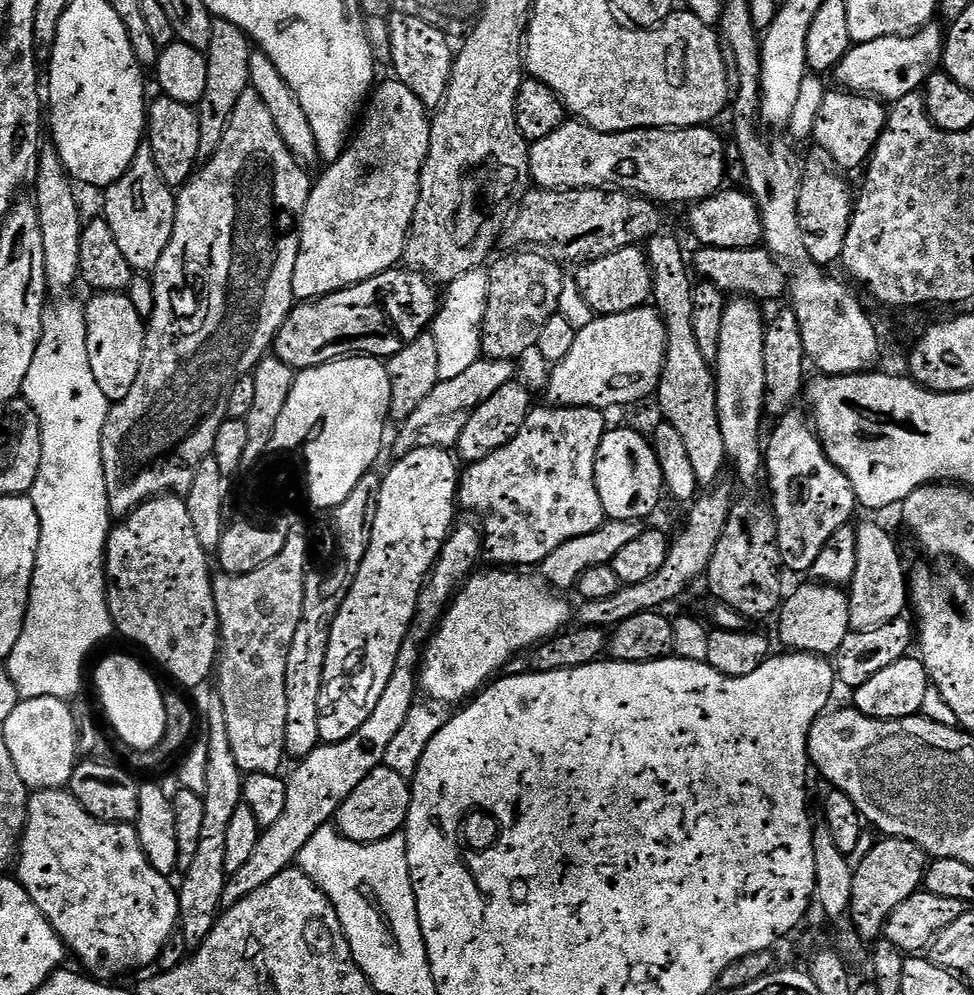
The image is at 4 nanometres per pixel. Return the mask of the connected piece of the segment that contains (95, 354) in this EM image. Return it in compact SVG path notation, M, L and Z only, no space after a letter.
M96 292L92 301L87 301L84 309L86 318L86 350L90 354L90 370L94 370L94 378L98 382L102 394L106 394L109 402L118 402L130 394L134 386L134 378L138 378L138 370L142 366L144 353L145 317L134 310L134 302L123 292Z

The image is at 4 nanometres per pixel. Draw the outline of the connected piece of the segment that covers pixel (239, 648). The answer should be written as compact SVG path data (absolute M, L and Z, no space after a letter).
M293 523L286 534L286 546L278 550L275 558L270 558L266 566L258 566L258 570L250 570L250 574L241 576L229 576L220 574L213 579L212 593L216 603L216 617L220 620L220 645L218 648L218 676L220 672L220 687L218 693L222 700L223 709L226 714L227 733L230 738L230 749L233 751L234 759L240 771L249 776L254 774L277 774L281 771L284 760L286 761L286 658L290 654L290 642L294 642L294 634L298 630L298 622L302 622L302 598L304 597L304 578L309 575L308 568L308 536L300 524Z

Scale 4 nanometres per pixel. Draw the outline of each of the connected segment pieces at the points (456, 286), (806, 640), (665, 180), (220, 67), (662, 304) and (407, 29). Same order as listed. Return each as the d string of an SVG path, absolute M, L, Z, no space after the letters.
M483 267L462 274L462 278L447 285L448 293L443 293L442 303L436 319L430 325L430 335L438 342L438 374L441 380L458 378L474 362L481 359L480 328L484 325L486 298L488 297L488 273Z
M807 582L801 588L796 588L792 596L785 595L778 609L780 616L780 640L785 649L793 652L811 652L814 656L825 658L835 657L838 646L846 639L846 634L852 631L850 626L850 602L844 588L834 588L831 584Z
M569 119L554 134L546 134L546 138L535 141L528 150L528 175L531 183L536 188L554 188L563 190L565 188L602 188L607 189L611 186L613 189L630 192L637 196L645 197L653 202L659 202L661 205L667 204L685 204L691 206L701 200L715 196L717 192L725 187L724 184L724 144L720 141L720 136L708 126L698 128L632 128L628 132L599 132L597 128L581 122L579 119Z
M213 19L210 46L206 53L206 94L202 94L198 105L201 157L210 157L218 150L222 134L226 134L226 126L234 114L234 106L238 106L238 98L242 98L242 90L250 87L248 79L253 51L248 35L238 26L234 26L234 22Z
M657 234L646 244L648 264L652 268L651 299L664 319L668 339L660 387L654 396L660 399L660 412L664 415L661 417L682 437L694 478L698 478L701 489L707 490L723 477L720 475L724 468L726 472L729 463L726 442L722 442L722 426L718 426L716 374L702 350L698 350L698 342L694 339L694 276L690 271L689 257L688 260L684 257L684 248L678 237L664 235Z
M393 11L388 17L390 34L390 54L392 55L391 71L395 79L402 81L416 97L424 103L425 108L436 110L444 103L444 95L452 77L453 49L448 49L448 40L441 29L422 22L422 18L410 18L410 14Z

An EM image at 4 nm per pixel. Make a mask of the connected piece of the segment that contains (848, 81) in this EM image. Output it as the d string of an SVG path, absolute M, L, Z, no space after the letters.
M939 23L927 24L911 36L887 36L874 38L874 42L853 44L834 70L834 77L841 89L859 92L862 96L874 96L881 102L894 102L906 98L906 94L919 92L925 82L941 67L944 58L945 29Z

